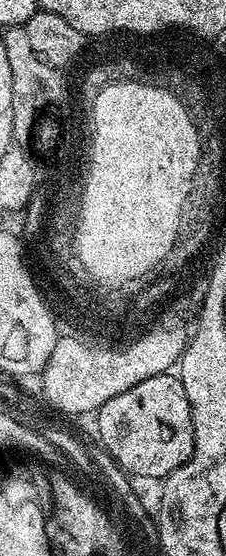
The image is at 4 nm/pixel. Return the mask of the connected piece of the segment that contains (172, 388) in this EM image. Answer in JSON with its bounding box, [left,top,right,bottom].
[95,373,193,481]

